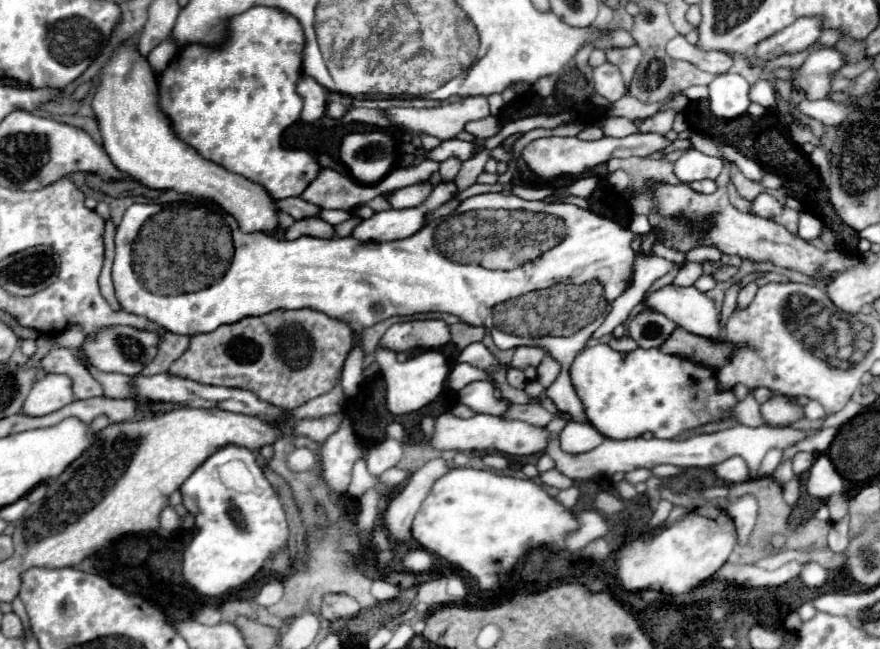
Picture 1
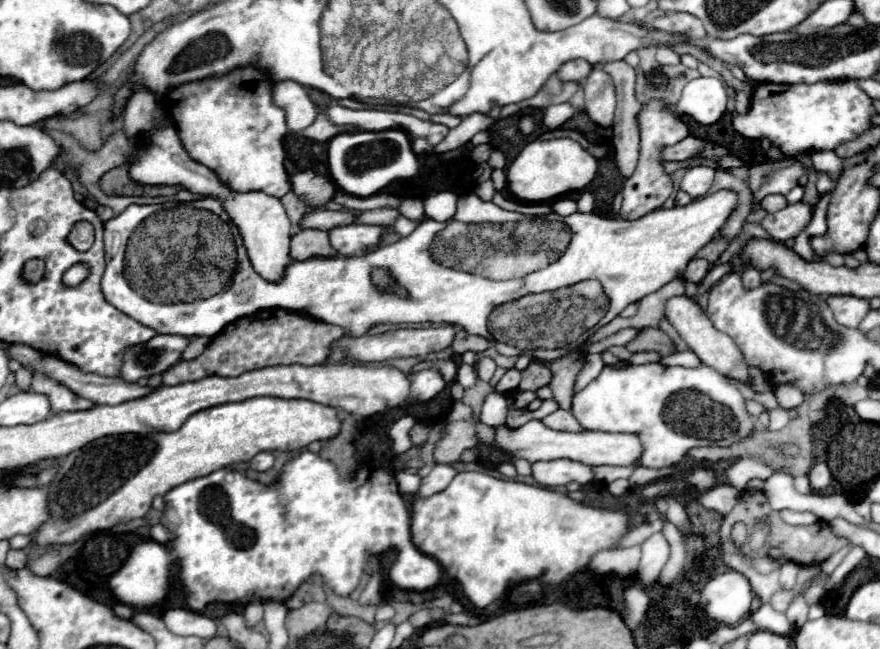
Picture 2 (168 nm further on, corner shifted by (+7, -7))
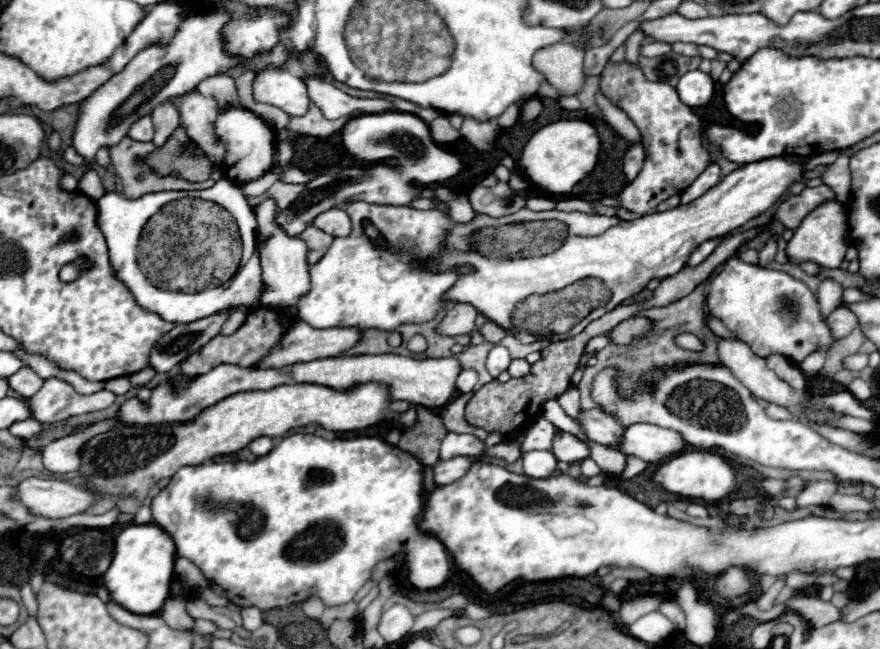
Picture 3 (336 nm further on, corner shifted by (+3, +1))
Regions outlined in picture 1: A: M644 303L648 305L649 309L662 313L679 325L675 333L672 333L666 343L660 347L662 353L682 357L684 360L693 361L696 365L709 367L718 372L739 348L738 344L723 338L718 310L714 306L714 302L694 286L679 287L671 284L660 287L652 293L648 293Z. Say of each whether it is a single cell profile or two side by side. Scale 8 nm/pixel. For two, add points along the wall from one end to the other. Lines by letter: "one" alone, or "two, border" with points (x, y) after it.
A: two, border (679, 326), (714, 340), (723, 339)

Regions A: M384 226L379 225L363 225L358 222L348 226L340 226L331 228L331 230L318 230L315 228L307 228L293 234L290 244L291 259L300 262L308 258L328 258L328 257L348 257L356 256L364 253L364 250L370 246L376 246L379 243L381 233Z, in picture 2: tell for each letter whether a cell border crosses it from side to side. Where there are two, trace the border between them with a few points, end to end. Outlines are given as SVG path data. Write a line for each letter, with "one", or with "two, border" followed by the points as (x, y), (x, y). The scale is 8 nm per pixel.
A: two, border (328, 231), (328, 243), (337, 252), (338, 256)

